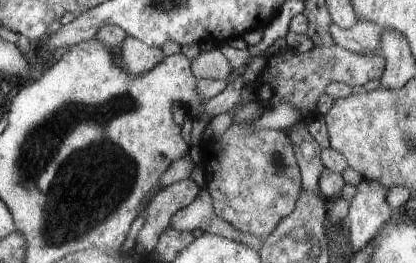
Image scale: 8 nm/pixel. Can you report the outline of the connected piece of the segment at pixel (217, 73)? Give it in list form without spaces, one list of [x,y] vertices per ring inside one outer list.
[[[214,45],[204,47],[200,51],[200,55],[190,61],[190,69],[192,69],[192,77],[196,77],[196,81],[200,81],[200,79],[224,81],[230,75],[230,71],[234,71],[228,65],[228,61],[222,57],[220,49],[216,49]]]

